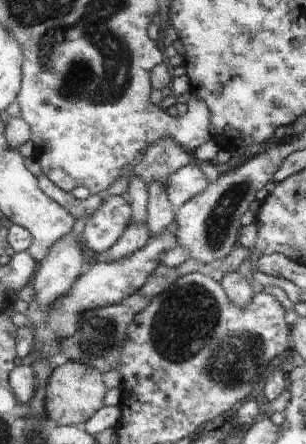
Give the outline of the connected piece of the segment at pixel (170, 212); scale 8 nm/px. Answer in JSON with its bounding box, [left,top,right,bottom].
[147,183,176,237]

